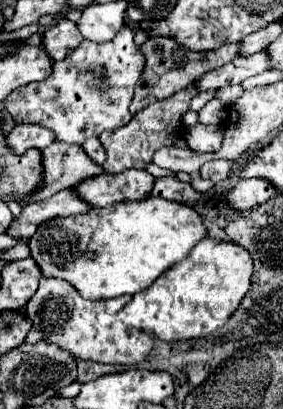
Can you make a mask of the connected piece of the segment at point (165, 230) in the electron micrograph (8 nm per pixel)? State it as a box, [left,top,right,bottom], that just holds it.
[29,196,207,300]

